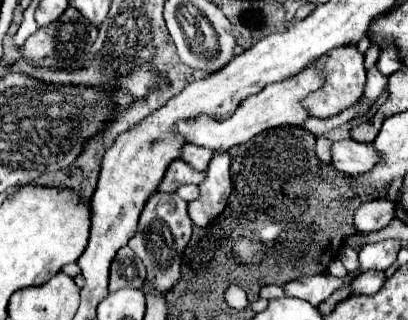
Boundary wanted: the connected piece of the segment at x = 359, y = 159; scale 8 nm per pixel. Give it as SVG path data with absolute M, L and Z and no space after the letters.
M356 140L332 142L332 166L344 174L368 172L380 160L372 144L362 144Z

